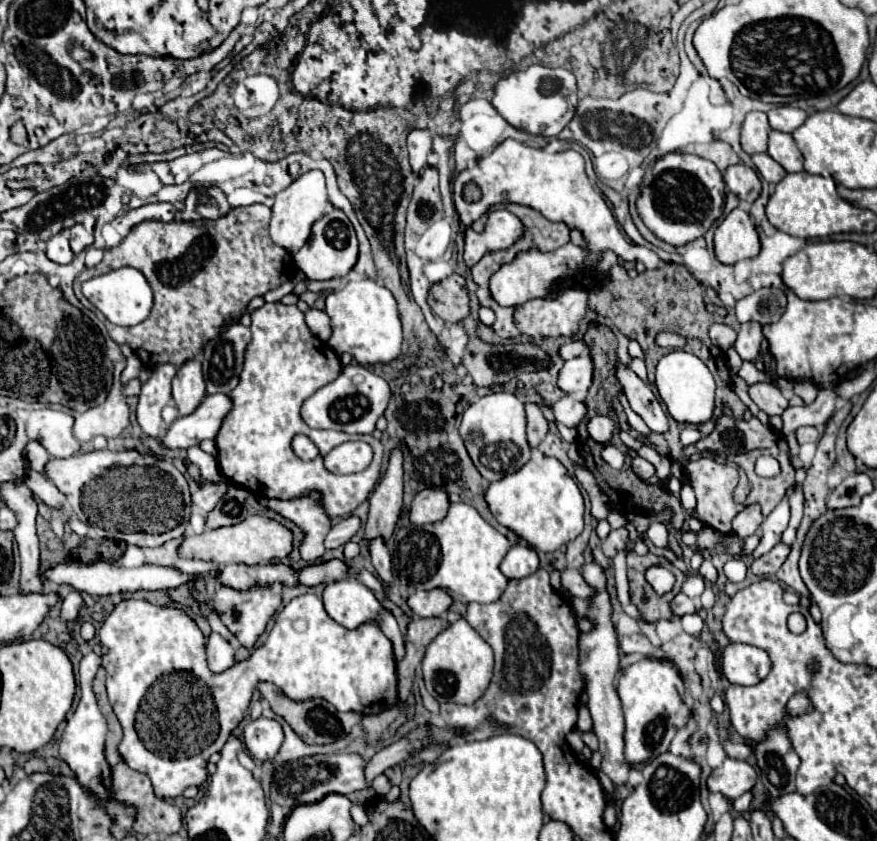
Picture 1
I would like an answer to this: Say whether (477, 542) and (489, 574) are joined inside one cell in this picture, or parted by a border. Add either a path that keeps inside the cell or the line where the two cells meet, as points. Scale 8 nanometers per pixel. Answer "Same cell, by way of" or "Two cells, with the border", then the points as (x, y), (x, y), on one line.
Same cell, by way of (481, 558)

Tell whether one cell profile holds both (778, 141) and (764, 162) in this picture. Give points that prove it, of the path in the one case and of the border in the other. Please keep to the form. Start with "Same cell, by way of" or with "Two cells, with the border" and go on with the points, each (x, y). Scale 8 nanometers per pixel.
Two cells, with the border (767, 153), (775, 162), (781, 164), (788, 173)

